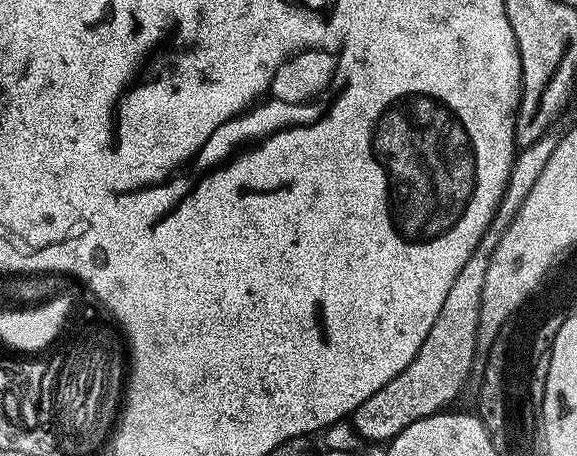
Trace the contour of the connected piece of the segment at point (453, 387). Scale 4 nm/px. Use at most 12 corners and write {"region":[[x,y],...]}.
{"region":[[554,143],[517,152],[490,229],[408,367],[354,411],[363,440],[437,414],[476,357],[490,254]]}

